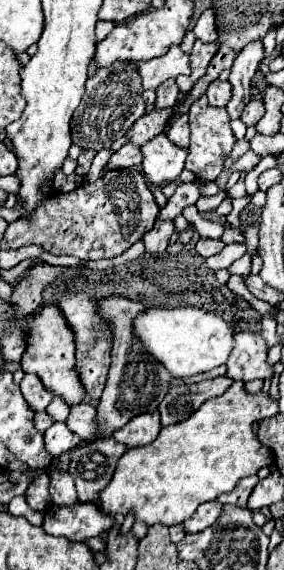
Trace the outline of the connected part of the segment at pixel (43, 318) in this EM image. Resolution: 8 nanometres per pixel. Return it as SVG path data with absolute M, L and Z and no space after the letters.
M42 305L40 313L36 313L36 317L26 329L26 351L20 361L22 371L38 375L44 387L50 389L54 395L62 397L68 405L78 405L84 399L84 387L80 385L80 379L74 373L74 333L64 323L62 313L54 305Z

